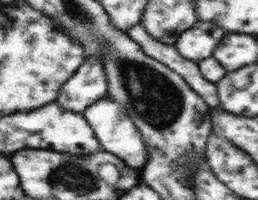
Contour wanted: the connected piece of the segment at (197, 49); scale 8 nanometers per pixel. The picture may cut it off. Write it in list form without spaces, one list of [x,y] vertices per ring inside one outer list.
[[[198,21],[194,27],[180,34],[174,46],[182,57],[199,62],[213,55],[212,51],[224,35],[226,33],[220,27]]]

